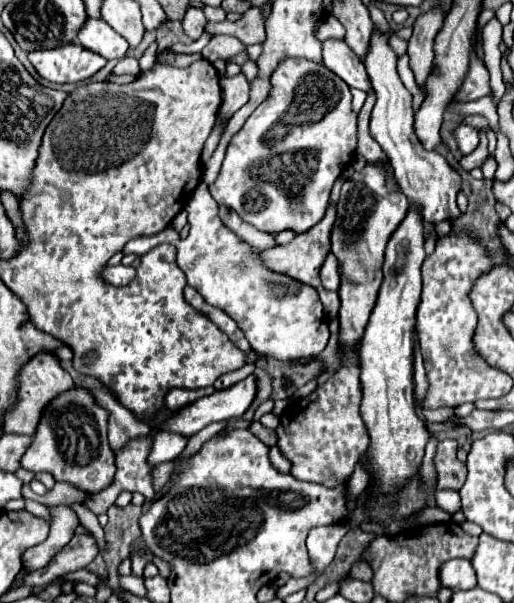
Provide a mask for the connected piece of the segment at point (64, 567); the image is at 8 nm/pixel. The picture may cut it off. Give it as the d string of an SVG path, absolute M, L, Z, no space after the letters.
M76 533L72 537L72 541L58 553L58 557L54 557L46 567L30 573L24 579L24 585L32 585L32 587L42 587L48 583L54 583L56 579L84 569L94 557L98 555L98 541L92 535L84 535L84 533Z

